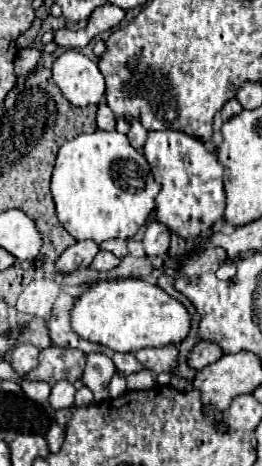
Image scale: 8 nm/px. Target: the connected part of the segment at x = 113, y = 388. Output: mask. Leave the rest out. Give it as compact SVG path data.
M116 374L108 388L110 388L110 398L120 398L120 394L126 392L126 380L120 378L120 374Z

